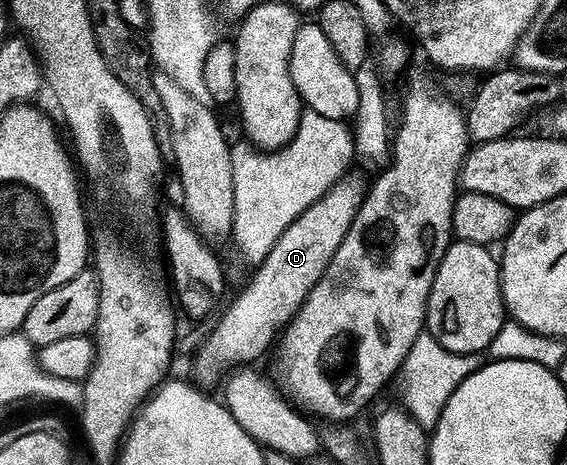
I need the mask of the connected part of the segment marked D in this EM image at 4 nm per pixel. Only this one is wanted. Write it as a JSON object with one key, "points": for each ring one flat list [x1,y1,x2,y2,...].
{"points":[[349,170,338,178,333,185,319,197,313,205,307,206,305,210,282,234,280,234,274,245,271,246,270,252,260,265,255,268,253,277,249,280,249,285,234,298,229,304,229,309,221,316,221,321,214,326,209,332,209,337,202,344,193,366,195,374,194,381,205,390,212,389,212,384,220,385,223,380,221,371,224,368,228,370,236,369,238,366,249,366,257,360,265,351,270,348,278,334,292,320,293,316,301,309,301,303,307,298,307,294,315,286,315,282,323,275,326,266,331,262,335,250,343,242,359,206,364,202,367,195,367,180,364,180,355,170]]}

